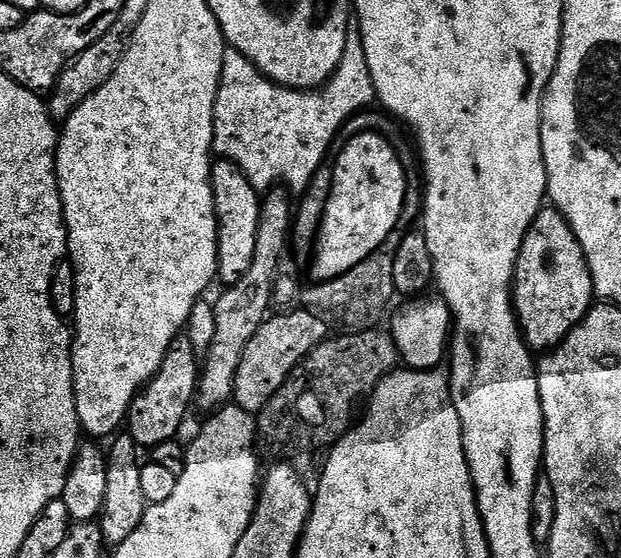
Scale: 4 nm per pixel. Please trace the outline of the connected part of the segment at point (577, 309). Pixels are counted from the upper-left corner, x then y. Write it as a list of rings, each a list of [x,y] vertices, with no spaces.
[[[539,210],[528,228],[514,265],[512,301],[519,331],[534,352],[553,351],[595,305],[594,281],[588,260],[580,248],[580,240],[576,240],[568,220],[564,220],[559,210]]]

